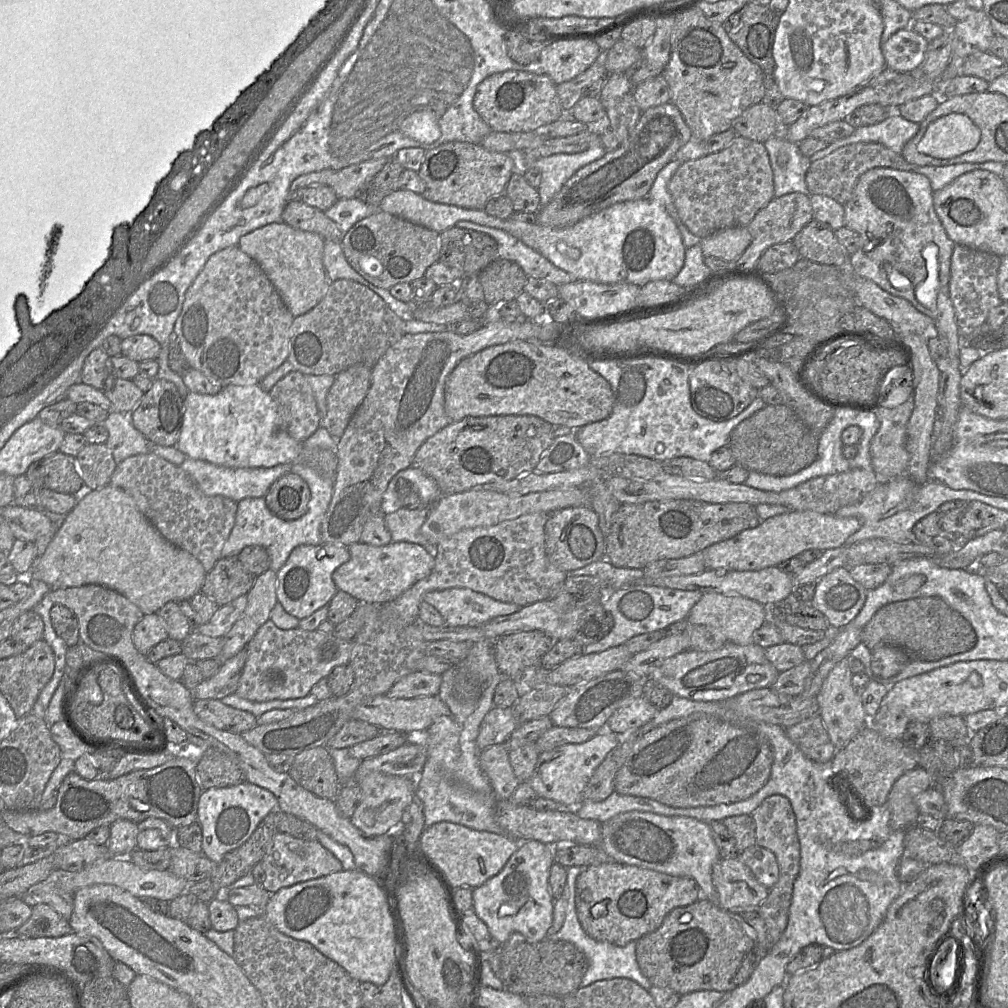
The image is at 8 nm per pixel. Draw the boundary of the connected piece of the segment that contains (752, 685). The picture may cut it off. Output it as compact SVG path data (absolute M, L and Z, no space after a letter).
M729 643L713 651L686 650L676 654L657 666L650 678L680 697L695 701L725 701L750 690L771 687L779 674L780 672L767 660L765 649L761 646L754 643L745 646Z

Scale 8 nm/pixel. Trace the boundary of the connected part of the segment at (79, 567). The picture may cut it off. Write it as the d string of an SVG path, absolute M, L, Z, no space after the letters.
M106 485L85 495L62 519L56 534L28 576L43 581L51 590L101 585L122 594L146 615L156 613L169 601L189 601L201 592L206 572L197 558L160 534L128 493L119 487Z

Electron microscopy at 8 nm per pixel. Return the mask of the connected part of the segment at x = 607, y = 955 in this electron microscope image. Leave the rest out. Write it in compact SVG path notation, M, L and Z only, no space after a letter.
M571 866L567 868L566 885L569 889L569 897L565 909L564 922L558 932L553 935L547 935L545 939L570 942L578 947L586 955L588 959L588 968L580 982L579 987L586 987L600 980L627 978L638 983L644 989L649 990L652 984L641 972L636 960L636 941L629 942L625 946L616 946L609 942L602 942L591 938L582 928L576 913L575 894L577 877L585 868L587 867Z

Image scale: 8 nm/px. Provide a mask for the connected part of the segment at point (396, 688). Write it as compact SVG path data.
M416 671L399 679L385 695L401 699L437 695L441 681L440 674Z

